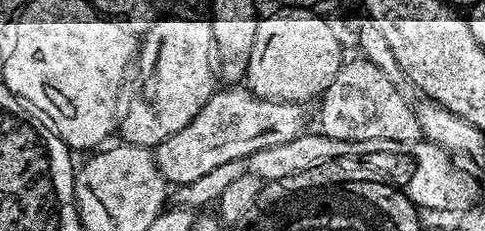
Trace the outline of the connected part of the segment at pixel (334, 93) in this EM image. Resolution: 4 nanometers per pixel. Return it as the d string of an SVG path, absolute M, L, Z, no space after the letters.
M365 58L348 59L337 70L337 78L321 97L318 131L341 142L397 142L406 146L420 139L419 123L414 107L399 93L400 85Z

